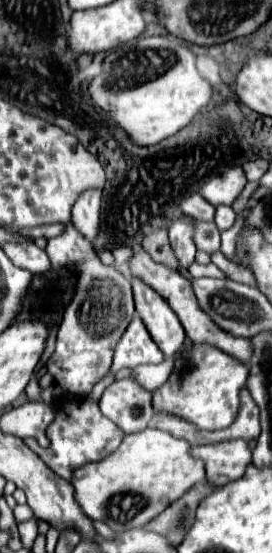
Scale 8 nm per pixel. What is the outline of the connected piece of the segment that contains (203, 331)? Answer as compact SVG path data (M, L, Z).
M139 249L133 255L133 259L131 259L131 275L139 277L147 285L151 285L157 293L163 295L163 299L171 305L171 309L181 319L181 325L183 325L183 329L185 329L185 333L187 333L187 337L191 341L195 341L195 343L213 343L219 349L223 349L225 353L229 353L231 357L235 357L239 361L245 361L245 363L249 361L249 357L251 357L251 345L249 345L249 341L243 339L243 337L227 335L225 331L221 331L219 327L215 327L215 323L211 323L211 319L207 319L207 315L203 315L203 311L199 309L197 299L195 299L195 295L191 291L191 283L185 277L181 277L177 271L171 271L169 267L163 267L161 263L155 263L143 249Z

